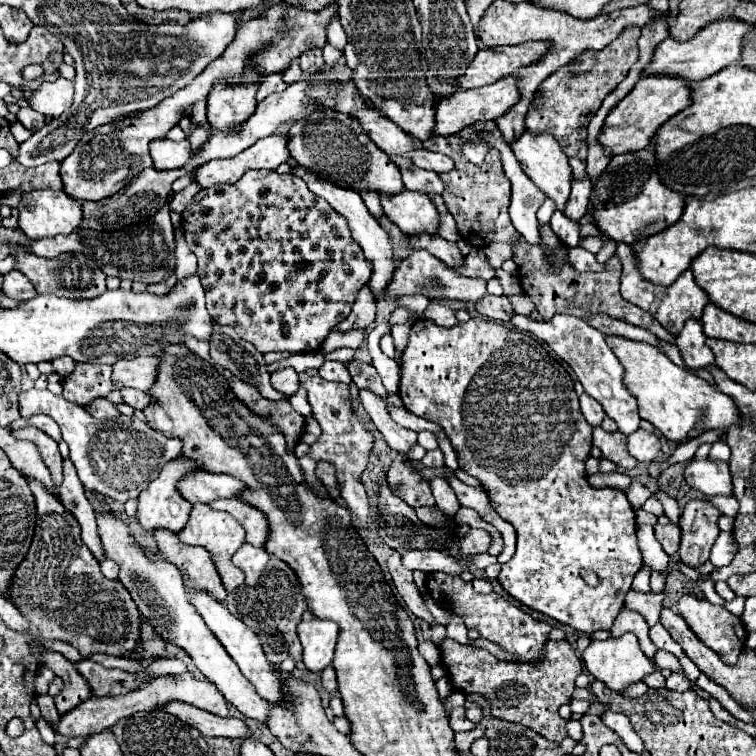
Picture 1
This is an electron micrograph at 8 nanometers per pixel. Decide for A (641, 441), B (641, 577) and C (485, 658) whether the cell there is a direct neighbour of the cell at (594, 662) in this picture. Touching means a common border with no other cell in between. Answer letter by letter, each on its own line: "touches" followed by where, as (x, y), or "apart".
A: apart
B: apart
C: touches (581, 661)

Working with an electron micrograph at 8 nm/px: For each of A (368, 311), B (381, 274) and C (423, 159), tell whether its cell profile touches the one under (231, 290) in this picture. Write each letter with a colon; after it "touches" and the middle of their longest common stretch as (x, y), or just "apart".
A: touches (351, 305)
B: touches (342, 217)
C: apart

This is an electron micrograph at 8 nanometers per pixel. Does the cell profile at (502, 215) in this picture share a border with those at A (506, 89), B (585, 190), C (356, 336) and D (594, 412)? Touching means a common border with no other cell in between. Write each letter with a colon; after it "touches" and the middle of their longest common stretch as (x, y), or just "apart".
A: touches (444, 135)
B: apart
C: apart
D: apart

